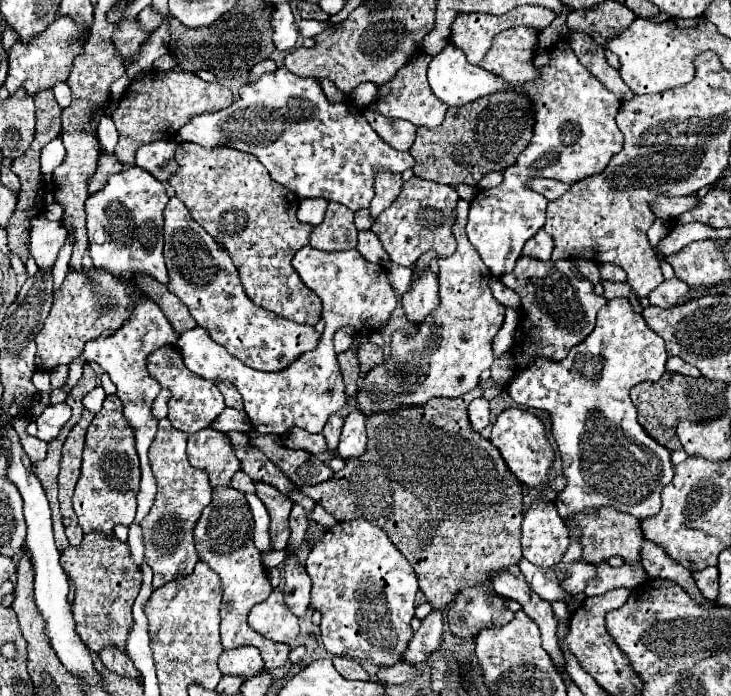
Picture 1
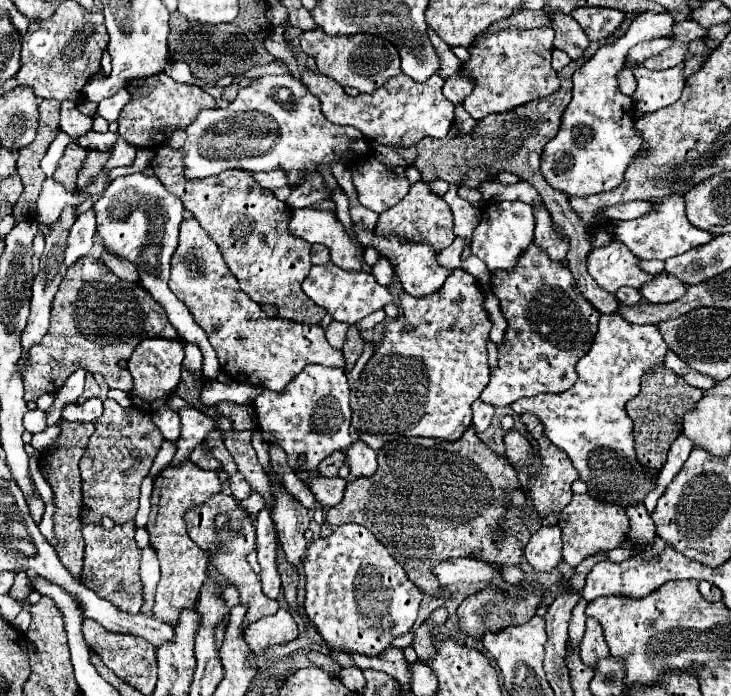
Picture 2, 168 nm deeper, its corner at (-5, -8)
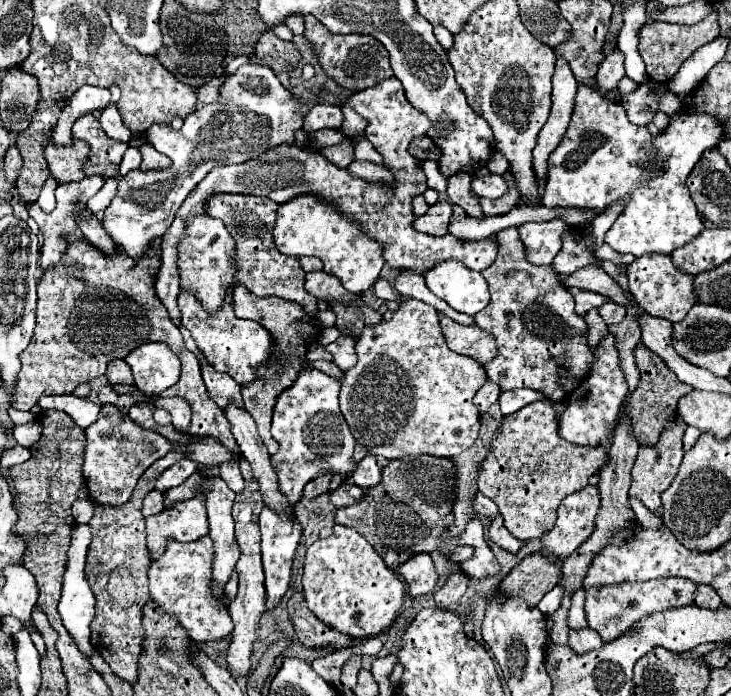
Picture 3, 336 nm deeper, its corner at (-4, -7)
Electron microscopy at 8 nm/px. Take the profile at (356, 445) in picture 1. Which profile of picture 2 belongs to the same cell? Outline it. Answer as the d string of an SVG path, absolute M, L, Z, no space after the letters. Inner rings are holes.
M358 440L346 450L346 464L350 466L352 478L372 476L378 468L376 452L372 448L366 448L366 444L362 444L362 440Z

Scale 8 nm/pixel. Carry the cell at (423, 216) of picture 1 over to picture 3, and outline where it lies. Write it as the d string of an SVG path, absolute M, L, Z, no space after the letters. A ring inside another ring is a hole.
M437 201L427 209L425 215L415 217L413 229L419 233L429 233L429 235L447 235L451 221L451 203L449 201Z

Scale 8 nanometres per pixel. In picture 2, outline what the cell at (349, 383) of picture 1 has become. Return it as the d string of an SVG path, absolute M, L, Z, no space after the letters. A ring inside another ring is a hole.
M350 326L348 328L348 334L346 334L346 342L344 342L344 348L342 348L342 354L346 356L346 370L350 370L354 366L354 362L358 360L358 356L364 352L364 340L358 332L356 326Z

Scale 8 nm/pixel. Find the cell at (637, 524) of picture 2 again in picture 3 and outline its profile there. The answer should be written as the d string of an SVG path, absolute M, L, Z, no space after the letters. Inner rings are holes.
M677 419L675 423L669 423L669 427L665 427L665 431L661 433L661 439L655 447L641 447L633 465L633 483L629 489L631 497L637 497L651 511L657 511L661 507L661 493L671 485L671 481L675 479L679 465L681 465L681 457L683 457L683 445L681 445L681 437L685 431L685 423L681 419Z

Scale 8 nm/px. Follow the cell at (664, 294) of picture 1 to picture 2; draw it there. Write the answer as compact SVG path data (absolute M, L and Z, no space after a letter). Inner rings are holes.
M668 272L656 274L650 282L640 288L640 294L650 304L666 304L678 300L686 292L686 284L682 284L676 276Z

